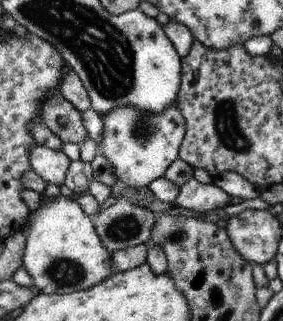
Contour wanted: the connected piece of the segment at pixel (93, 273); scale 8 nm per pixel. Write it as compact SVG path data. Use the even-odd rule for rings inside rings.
M61 194L31 211L21 233L25 235L23 262L35 288L48 295L84 291L112 274L111 254L102 243L89 214L77 200Z

